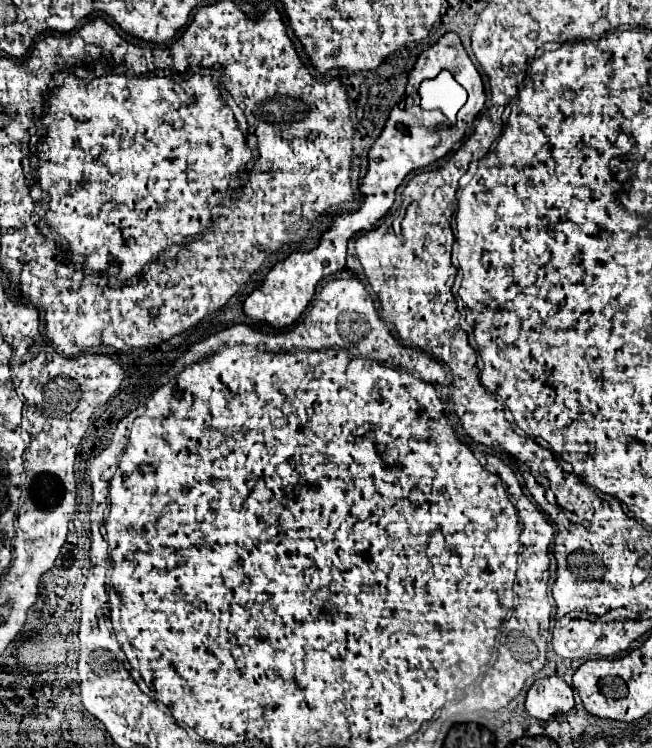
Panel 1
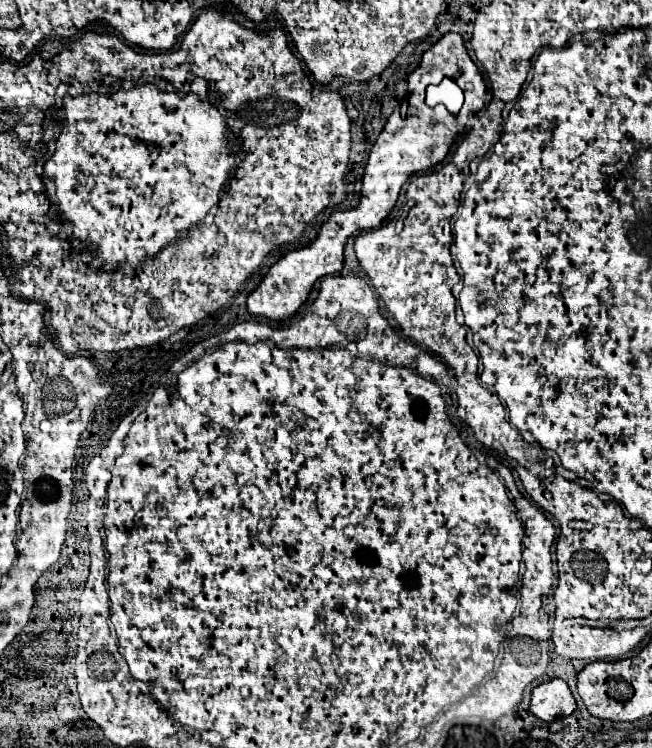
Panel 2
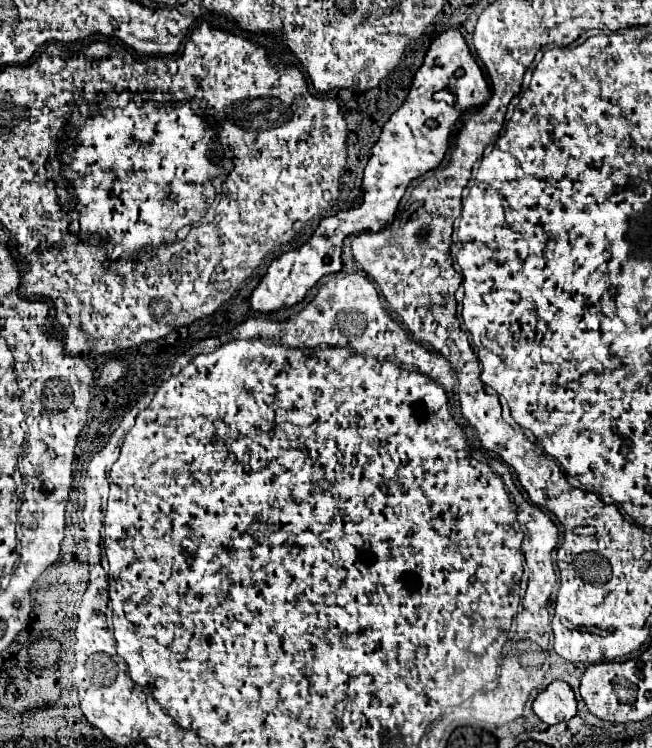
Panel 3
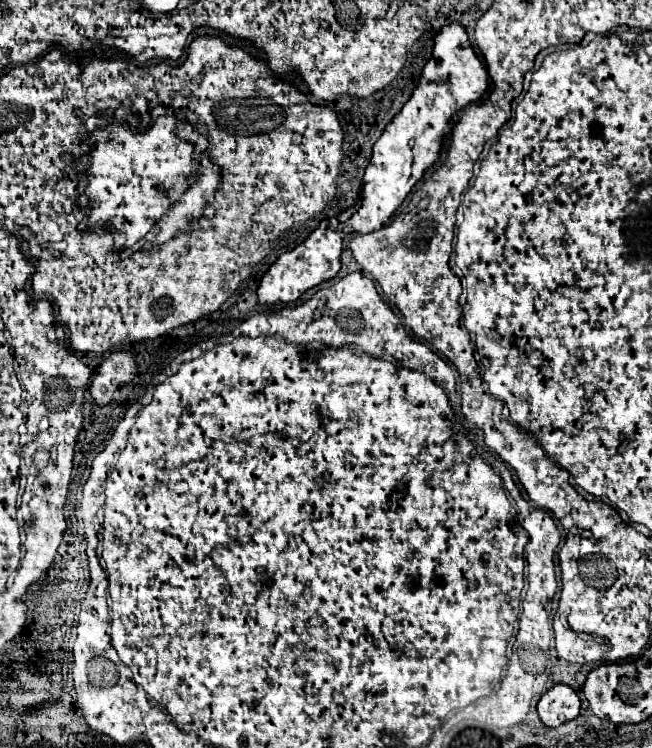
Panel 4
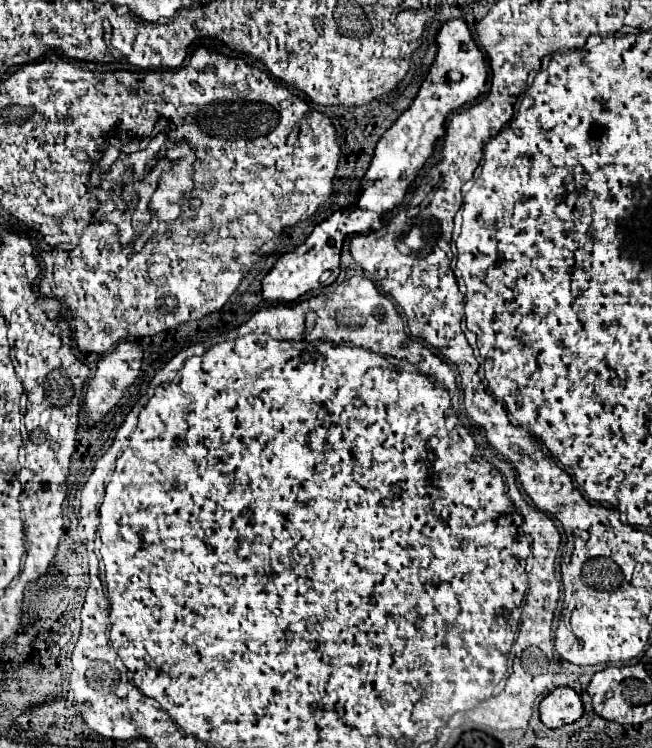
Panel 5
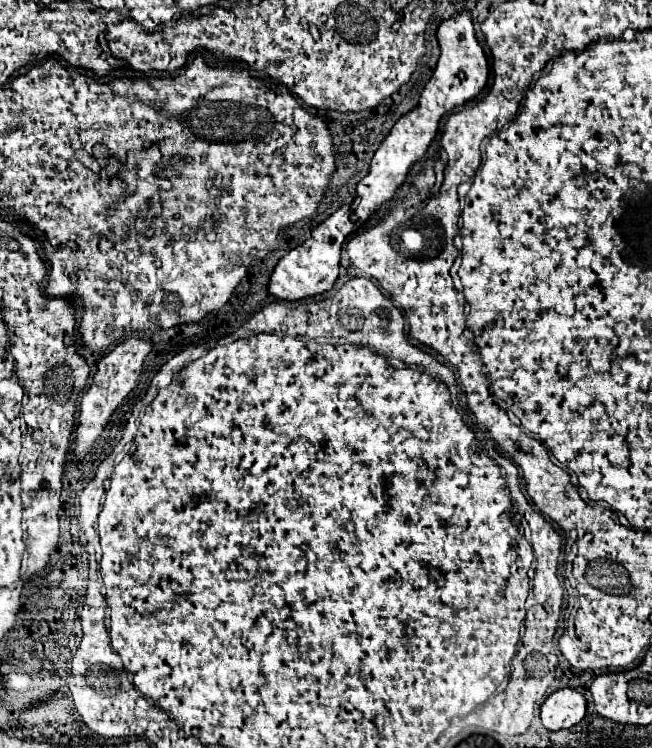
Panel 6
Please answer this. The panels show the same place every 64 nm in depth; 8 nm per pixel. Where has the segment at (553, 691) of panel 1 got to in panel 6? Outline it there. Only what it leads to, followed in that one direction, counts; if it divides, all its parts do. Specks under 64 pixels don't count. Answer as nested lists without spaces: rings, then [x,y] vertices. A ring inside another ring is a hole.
[[[560,688],[552,692],[540,708],[542,724],[556,732],[578,724],[586,714],[586,700],[574,688]]]

